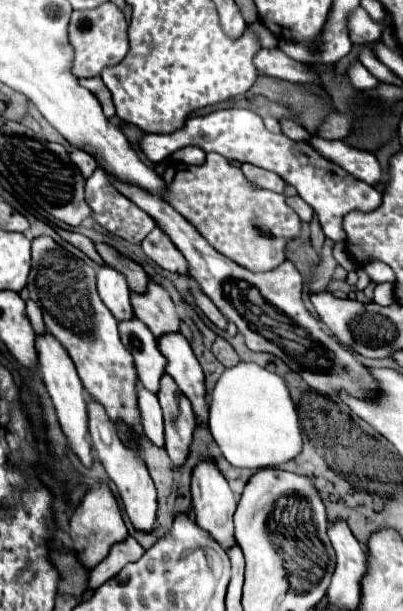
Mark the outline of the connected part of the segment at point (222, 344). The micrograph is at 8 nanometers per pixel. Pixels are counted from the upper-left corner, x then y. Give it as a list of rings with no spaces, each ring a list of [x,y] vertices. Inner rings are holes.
[[[216,338],[214,346],[212,346],[212,354],[214,354],[216,360],[218,360],[220,364],[224,364],[226,368],[232,368],[232,366],[236,366],[236,364],[240,362],[238,354],[234,352],[234,348],[232,348],[226,340],[222,340],[222,338]]]

